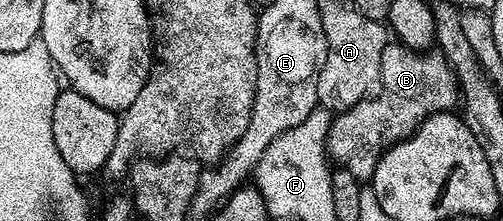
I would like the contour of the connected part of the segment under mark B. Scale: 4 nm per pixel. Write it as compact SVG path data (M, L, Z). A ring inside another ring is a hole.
M400 43L386 44L381 56L379 92L355 103L350 109L340 110L330 120L329 134L325 140L328 156L334 166L351 171L351 175L355 175L362 183L368 182L385 150L389 149L396 141L402 141L403 138L409 137L433 113L452 110L458 101L457 76L453 74L451 67L446 63L445 57L440 51L421 52L409 49Z

